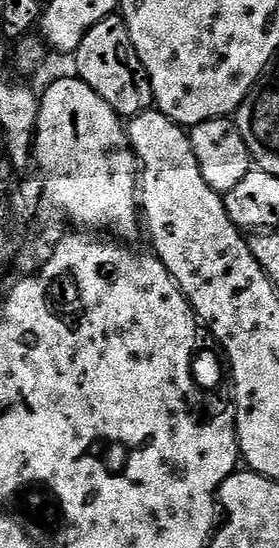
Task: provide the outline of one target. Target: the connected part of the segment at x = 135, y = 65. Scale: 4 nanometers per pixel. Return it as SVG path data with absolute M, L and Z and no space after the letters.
M113 16L94 24L90 32L82 40L74 55L75 73L114 108L121 119L135 118L144 110L153 109L152 85L150 76L138 60L138 52L134 52L134 44L130 40L130 32L126 28L123 17Z

